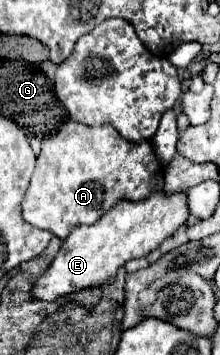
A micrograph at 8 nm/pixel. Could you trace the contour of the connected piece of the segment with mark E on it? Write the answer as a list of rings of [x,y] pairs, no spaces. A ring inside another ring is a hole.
[[[155,192],[141,202],[119,202],[99,222],[91,226],[77,226],[69,232],[51,266],[31,288],[31,296],[37,300],[55,300],[85,288],[101,288],[103,284],[111,284],[121,266],[133,258],[145,258],[161,246],[161,242],[169,238],[169,234],[173,234],[187,216],[187,192],[173,196]]]

